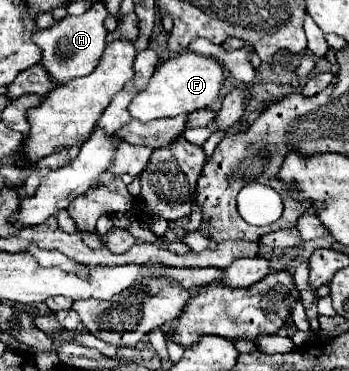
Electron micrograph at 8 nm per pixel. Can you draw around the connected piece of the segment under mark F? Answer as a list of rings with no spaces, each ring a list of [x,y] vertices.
[[[183,51],[167,61],[163,61],[155,75],[151,77],[145,91],[137,93],[137,97],[129,105],[129,113],[137,121],[153,121],[163,117],[177,117],[183,113],[193,113],[197,109],[211,107],[217,103],[223,85],[227,83],[227,69],[213,57],[203,57],[193,51]]]

